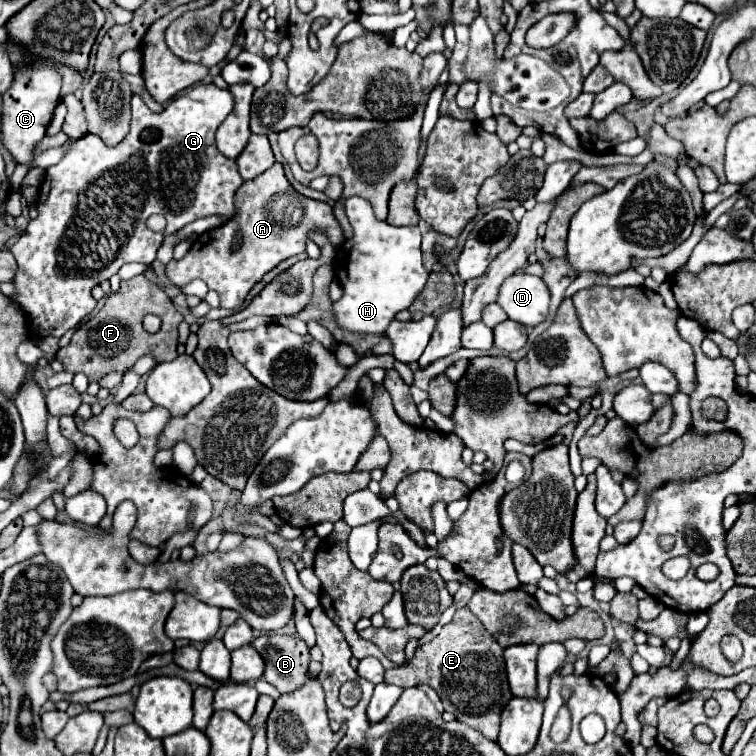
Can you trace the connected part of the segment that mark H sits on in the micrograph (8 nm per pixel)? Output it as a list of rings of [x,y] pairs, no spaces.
[[[359,196],[345,200],[345,212],[353,226],[353,238],[339,246],[333,262],[335,276],[343,288],[341,300],[333,302],[335,322],[353,334],[383,334],[395,314],[407,310],[427,282],[427,270],[421,260],[421,230],[419,226],[397,228],[377,220],[369,202]]]

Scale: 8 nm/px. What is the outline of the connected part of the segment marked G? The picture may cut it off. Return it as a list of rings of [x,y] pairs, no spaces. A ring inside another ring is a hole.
[[[197,84],[187,88],[161,114],[151,112],[139,96],[133,96],[131,106],[131,132],[119,146],[107,148],[101,138],[87,134],[69,146],[59,164],[47,168],[37,202],[39,216],[29,222],[27,234],[9,248],[19,264],[17,276],[13,280],[13,302],[21,306],[27,322],[47,330],[41,331],[41,336],[49,332],[51,336],[61,338],[67,330],[79,326],[81,320],[95,308],[91,290],[117,274],[119,268],[127,262],[151,264],[165,236],[175,234],[185,224],[211,214],[235,214],[233,196],[243,184],[243,178],[235,160],[225,158],[215,146],[215,132],[235,106],[231,92],[221,90],[215,84]],[[143,130],[155,132],[155,142],[143,142]],[[151,214],[167,216],[167,228],[163,234],[155,234],[147,228],[145,222]]]

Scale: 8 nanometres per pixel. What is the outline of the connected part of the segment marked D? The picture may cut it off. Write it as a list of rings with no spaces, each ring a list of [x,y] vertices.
[[[515,272],[501,284],[497,304],[511,320],[523,326],[537,326],[549,312],[549,290],[539,276]]]

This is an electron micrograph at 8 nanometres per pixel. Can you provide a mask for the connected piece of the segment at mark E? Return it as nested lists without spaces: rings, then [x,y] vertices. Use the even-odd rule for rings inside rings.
[[[469,608],[457,610],[455,618],[443,626],[441,634],[415,652],[411,664],[387,670],[385,682],[401,688],[419,684],[433,686],[443,700],[445,712],[451,712],[459,722],[479,730],[489,740],[497,740],[501,710],[513,698],[505,674],[503,648]]]

